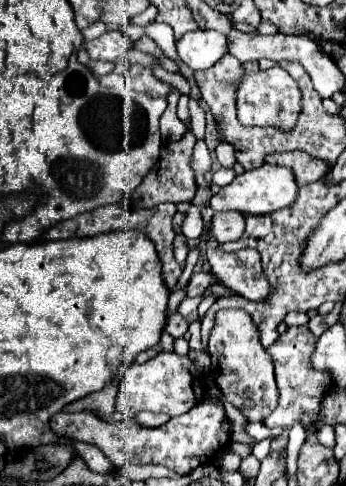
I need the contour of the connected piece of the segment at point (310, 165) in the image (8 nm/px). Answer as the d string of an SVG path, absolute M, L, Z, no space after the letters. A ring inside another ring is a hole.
M292 151L292 153L272 153L266 157L266 163L270 165L284 165L284 167L290 167L296 175L296 181L300 185L306 185L306 183L312 183L316 179L320 179L330 163L324 161L324 159L316 159L304 151Z

